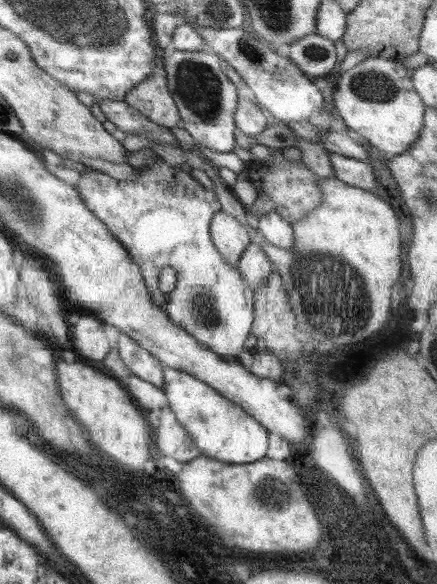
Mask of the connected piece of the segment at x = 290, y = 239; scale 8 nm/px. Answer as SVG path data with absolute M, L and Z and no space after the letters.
M273 209L263 215L256 216L253 224L260 233L276 247L290 249L294 243L294 229L278 212Z

